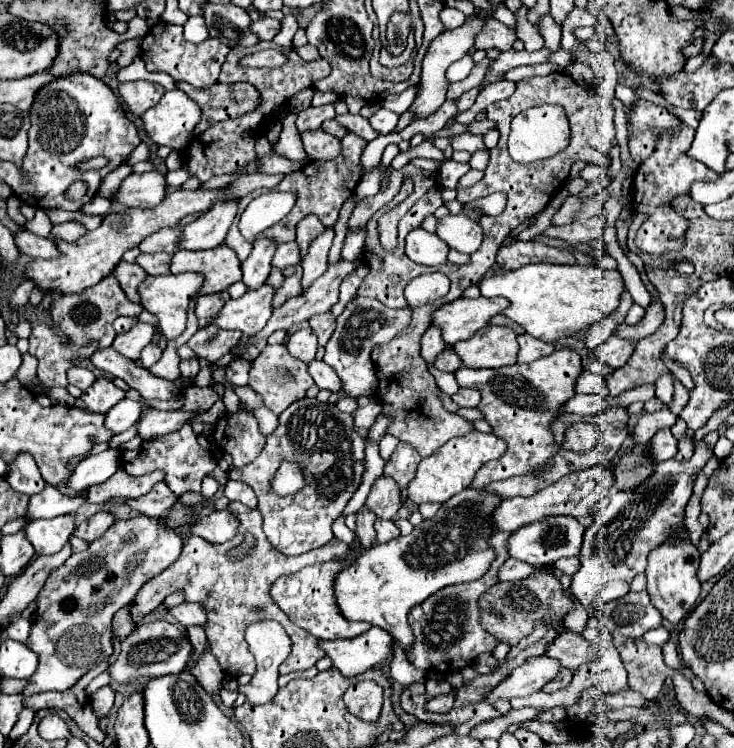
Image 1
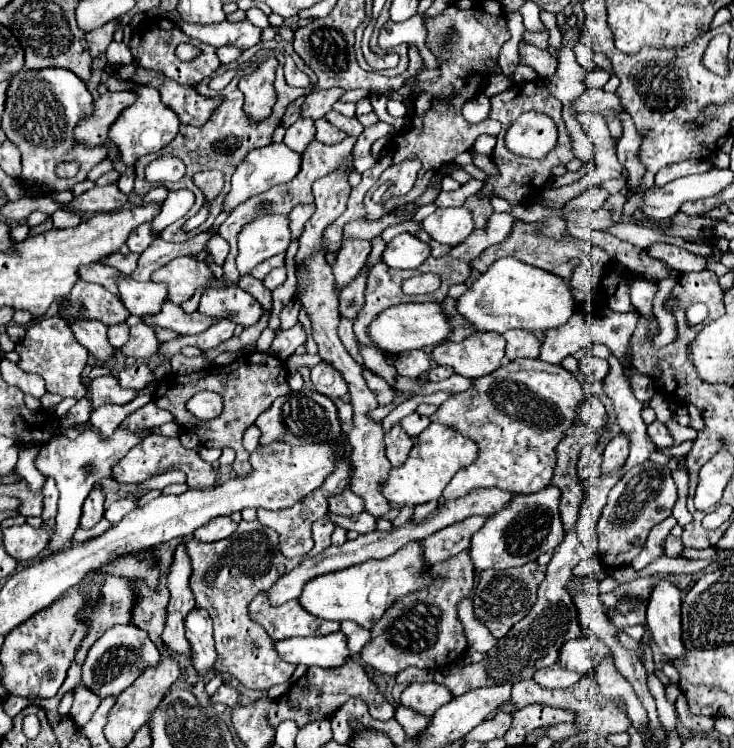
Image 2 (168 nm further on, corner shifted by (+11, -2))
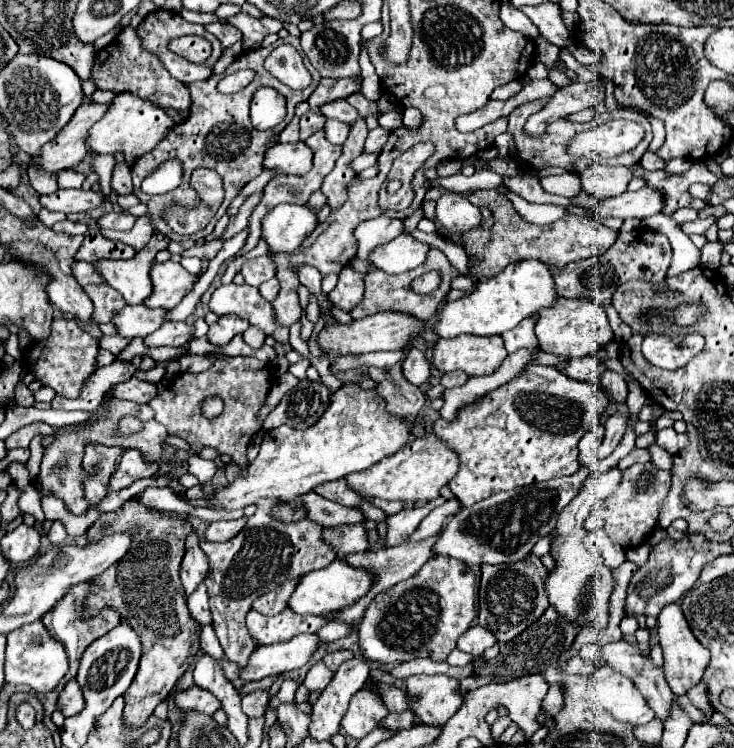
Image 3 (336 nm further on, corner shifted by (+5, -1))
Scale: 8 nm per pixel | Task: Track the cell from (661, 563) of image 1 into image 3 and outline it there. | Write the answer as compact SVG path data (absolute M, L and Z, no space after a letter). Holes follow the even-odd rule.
M670 604L662 610L662 614L658 616L658 634L660 634L660 646L664 650L666 680L676 696L684 696L692 686L696 686L702 680L702 674L710 660L710 652L690 632L690 626L680 610L680 604Z

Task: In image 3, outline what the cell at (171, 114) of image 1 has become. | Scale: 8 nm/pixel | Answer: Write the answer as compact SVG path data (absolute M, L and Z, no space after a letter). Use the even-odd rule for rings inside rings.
M118 94L108 104L106 114L90 128L88 138L86 138L86 148L88 148L88 152L94 152L94 154L124 152L126 162L134 164L134 160L146 152L150 152L150 148L154 148L166 136L166 132L170 132L172 126L174 126L174 122L170 122L170 116L162 108L158 108L138 96Z

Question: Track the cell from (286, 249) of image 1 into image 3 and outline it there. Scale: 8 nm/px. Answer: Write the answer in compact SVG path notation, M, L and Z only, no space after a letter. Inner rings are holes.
M268 256L250 258L250 260L246 260L244 266L242 266L242 276L244 276L246 284L250 284L250 286L260 286L262 282L274 278L274 262L268 260Z

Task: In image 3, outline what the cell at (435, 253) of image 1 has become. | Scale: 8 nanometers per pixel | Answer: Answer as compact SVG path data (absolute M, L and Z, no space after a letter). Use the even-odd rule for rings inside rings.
M402 234L382 246L376 246L368 260L386 274L402 274L426 260L428 244L414 240L410 234Z

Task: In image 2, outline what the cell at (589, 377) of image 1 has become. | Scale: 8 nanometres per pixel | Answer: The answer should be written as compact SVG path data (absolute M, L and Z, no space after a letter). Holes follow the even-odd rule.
M588 395L584 397L584 401L578 405L578 419L582 423L588 423L590 427L598 429L602 423L604 423L604 417L606 415L606 409L604 409L604 403L600 401L600 397L596 395Z

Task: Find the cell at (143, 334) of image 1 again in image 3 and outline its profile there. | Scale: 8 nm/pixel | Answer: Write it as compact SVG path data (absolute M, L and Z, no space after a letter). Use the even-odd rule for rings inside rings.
M164 322L156 332L144 338L146 346L184 346L192 340L192 324L188 322Z

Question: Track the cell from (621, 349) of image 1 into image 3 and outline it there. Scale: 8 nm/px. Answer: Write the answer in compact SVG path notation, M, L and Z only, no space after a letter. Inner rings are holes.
M588 356L588 358L572 358L562 372L564 372L568 378L574 378L574 380L596 382L598 376L600 376L604 370L606 370L606 368L602 366L602 362L600 362L596 356Z

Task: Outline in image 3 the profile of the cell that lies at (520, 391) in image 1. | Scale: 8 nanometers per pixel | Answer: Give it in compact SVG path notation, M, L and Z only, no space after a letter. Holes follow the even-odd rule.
M530 364L528 370L524 370L518 378L496 388L494 392L488 392L482 398L482 404L478 404L478 408L466 408L466 412L458 412L454 422L446 422L442 418L436 420L432 424L436 436L440 436L440 440L452 452L456 452L460 460L458 474L450 480L450 490L454 492L456 500L464 508L468 508L470 504L476 504L478 500L484 500L486 496L492 496L502 490L512 490L518 486L528 486L574 474L580 468L578 462L580 438L592 426L600 424L600 418L610 404L608 396L604 394L606 392L596 382L578 382L564 376L554 366Z

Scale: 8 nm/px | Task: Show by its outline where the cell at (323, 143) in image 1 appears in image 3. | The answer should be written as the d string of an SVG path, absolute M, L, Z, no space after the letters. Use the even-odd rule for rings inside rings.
M308 110L302 118L300 118L300 140L304 142L306 138L310 138L314 132L324 128L326 118L318 112L318 110Z

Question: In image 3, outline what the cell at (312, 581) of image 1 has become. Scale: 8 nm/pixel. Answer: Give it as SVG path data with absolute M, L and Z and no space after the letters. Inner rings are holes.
M288 608L278 616L262 616L254 610L250 610L246 616L248 632L258 646L286 642L302 632L316 632L324 624L328 622L322 616L298 616L294 612L288 612Z

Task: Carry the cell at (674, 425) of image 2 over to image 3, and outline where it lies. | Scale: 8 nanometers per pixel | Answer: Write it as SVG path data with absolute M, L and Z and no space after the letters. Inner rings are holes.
M666 428L666 430L660 430L658 436L656 436L656 442L670 454L682 450L686 444L688 444L688 436L686 434L676 434L672 428Z

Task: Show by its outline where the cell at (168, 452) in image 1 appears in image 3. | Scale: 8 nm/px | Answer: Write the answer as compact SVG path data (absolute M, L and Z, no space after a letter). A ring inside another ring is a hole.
M126 450L120 458L118 470L112 474L108 490L122 490L140 478L150 478L160 470L160 464L146 464L138 450Z

